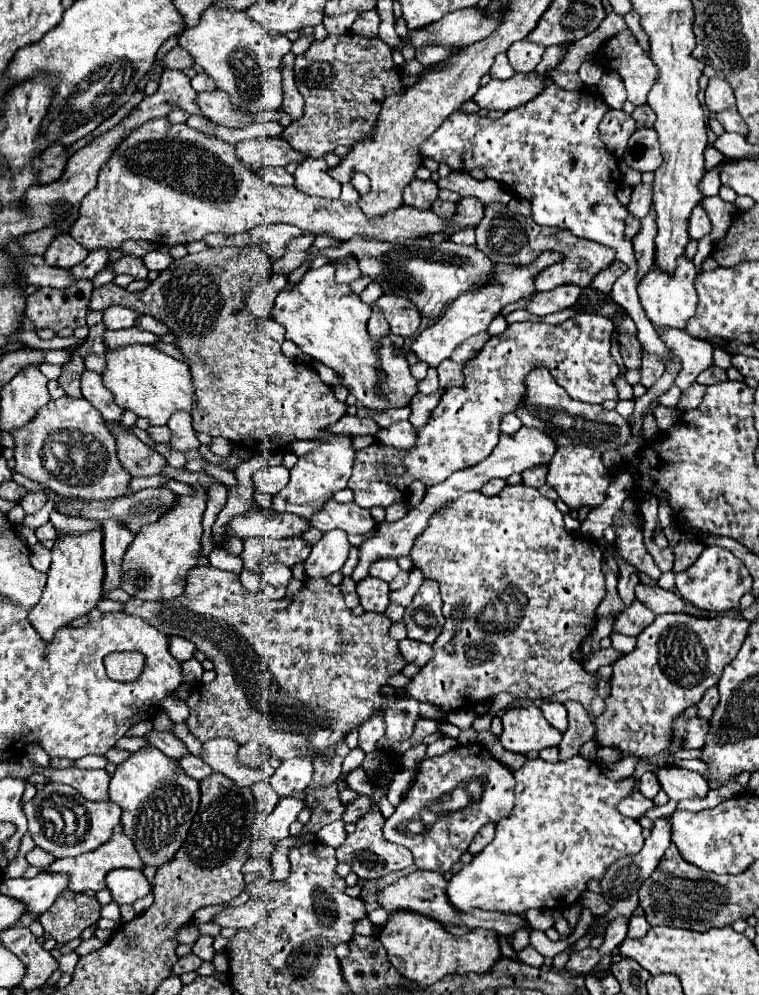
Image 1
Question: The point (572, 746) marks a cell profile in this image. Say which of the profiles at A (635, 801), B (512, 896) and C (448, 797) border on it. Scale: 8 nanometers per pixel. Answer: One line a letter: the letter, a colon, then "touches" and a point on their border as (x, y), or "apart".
A: apart
B: touches (568, 758)
C: apart

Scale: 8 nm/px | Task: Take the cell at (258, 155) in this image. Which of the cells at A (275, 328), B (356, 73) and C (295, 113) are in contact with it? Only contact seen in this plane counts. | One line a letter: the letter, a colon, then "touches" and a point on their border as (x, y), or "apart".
A: apart
B: touches (293, 147)
C: apart

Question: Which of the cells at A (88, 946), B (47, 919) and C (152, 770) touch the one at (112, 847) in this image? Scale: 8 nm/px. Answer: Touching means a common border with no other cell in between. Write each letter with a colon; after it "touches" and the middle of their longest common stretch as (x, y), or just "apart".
A: apart
B: touches (75, 892)
C: touches (133, 844)

